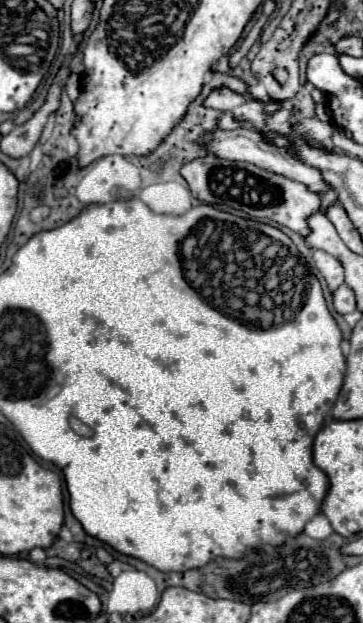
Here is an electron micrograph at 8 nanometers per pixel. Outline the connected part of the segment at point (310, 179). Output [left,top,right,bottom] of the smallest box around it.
[208,126,334,194]

